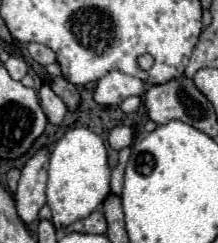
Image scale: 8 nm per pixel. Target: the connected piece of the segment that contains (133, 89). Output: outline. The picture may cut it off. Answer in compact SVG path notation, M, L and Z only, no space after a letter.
M112 70L104 78L96 82L94 88L94 100L102 106L116 106L122 100L130 96L142 96L144 94L144 82L140 78L128 76L124 72Z

